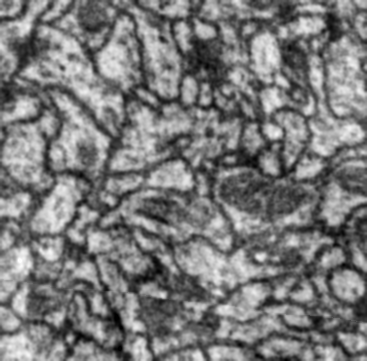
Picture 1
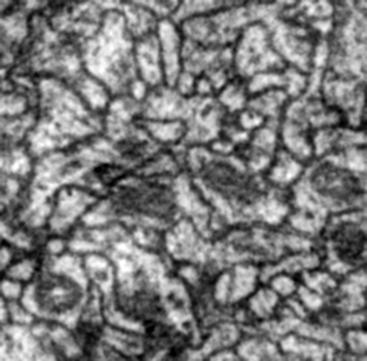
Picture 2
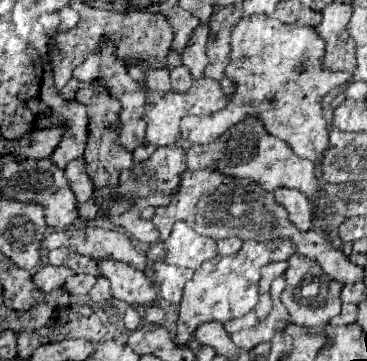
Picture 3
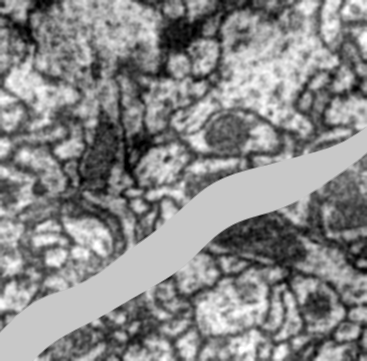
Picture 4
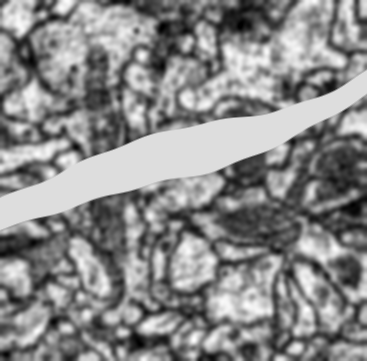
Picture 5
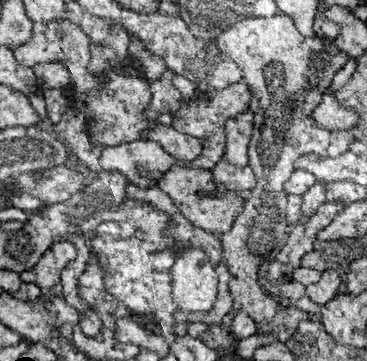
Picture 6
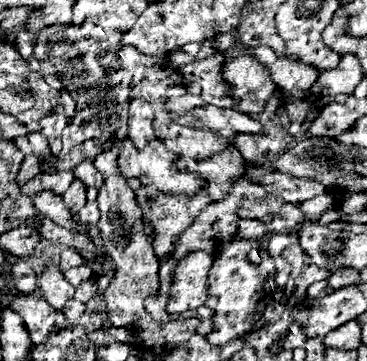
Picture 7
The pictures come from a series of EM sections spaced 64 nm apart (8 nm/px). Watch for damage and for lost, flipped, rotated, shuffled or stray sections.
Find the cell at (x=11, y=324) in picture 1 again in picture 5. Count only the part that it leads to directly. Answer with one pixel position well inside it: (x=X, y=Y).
(x=354, y=333)

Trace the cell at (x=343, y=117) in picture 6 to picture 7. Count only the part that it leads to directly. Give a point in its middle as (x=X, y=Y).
(x=67, y=107)

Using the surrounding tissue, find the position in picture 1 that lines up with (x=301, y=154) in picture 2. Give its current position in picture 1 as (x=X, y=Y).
(x=322, y=160)

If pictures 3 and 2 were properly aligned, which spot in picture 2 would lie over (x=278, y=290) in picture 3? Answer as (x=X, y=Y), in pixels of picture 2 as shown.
(x=91, y=291)

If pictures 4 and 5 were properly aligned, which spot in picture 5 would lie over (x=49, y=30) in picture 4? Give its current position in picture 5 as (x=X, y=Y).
(x=53, y=49)

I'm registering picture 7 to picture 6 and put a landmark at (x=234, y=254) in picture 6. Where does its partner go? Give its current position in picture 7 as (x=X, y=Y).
(x=149, y=250)

